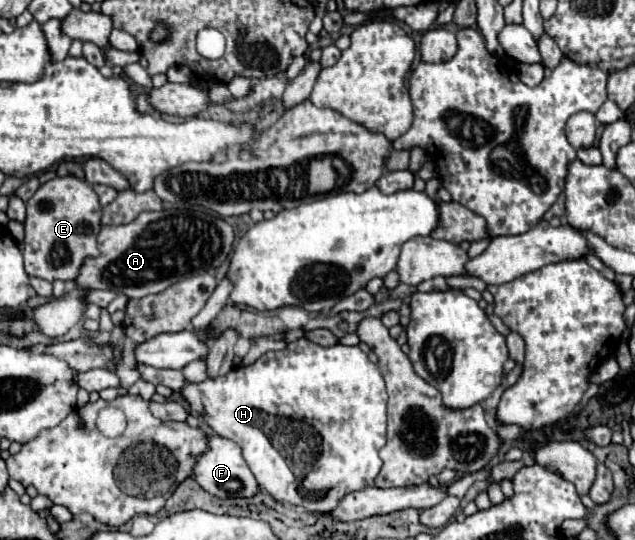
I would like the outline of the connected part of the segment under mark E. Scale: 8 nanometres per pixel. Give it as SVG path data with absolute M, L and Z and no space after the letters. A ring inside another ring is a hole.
M55 177L43 183L27 201L23 259L31 277L45 281L75 281L87 257L97 257L97 233L101 229L101 205L85 179Z

